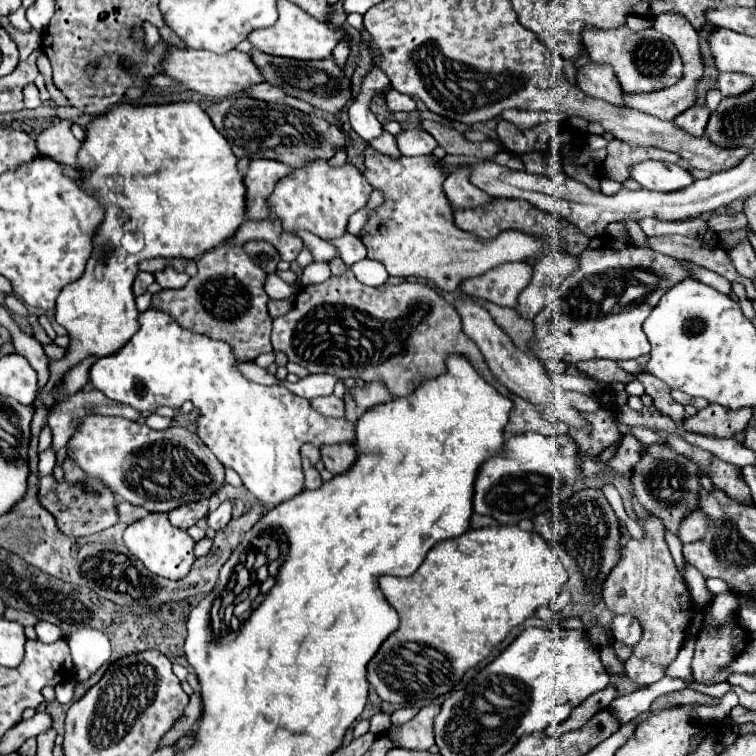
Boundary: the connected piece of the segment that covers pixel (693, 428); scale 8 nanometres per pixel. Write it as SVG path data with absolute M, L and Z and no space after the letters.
M707 405L693 417L685 417L681 427L691 433L715 437L715 439L729 439L735 433L747 429L751 421L751 409L725 409L721 405Z

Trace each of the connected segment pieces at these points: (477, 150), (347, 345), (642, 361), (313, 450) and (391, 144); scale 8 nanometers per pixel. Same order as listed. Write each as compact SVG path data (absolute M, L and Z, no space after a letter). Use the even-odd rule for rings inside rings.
M422 121L421 127L435 137L435 141L445 149L445 153L451 153L451 155L465 155L465 157L483 159L483 157L491 157L491 155L495 155L499 151L497 145L491 143L491 141L471 143L459 131L455 131L451 127L445 127L441 123Z
M351 271L329 277L319 285L303 287L295 297L295 307L273 321L273 349L283 351L289 361L303 365L309 373L329 373L339 379L363 379L383 383L393 397L403 397L419 385L423 377L435 377L445 371L445 353L467 355L479 373L491 381L503 395L513 399L507 433L537 431L557 435L533 405L509 395L497 385L477 345L461 331L461 317L427 283L401 283L385 289L373 289L355 279Z
M649 355L639 357L639 359L633 359L633 361L621 361L621 363L619 363L619 367L621 367L621 369L625 369L627 373L641 373L641 371L643 371L643 367L647 365L647 361L649 361Z
M305 443L303 447L301 447L301 457L303 457L303 471L305 471L305 463L317 463L321 457L319 457L319 449L315 447L315 445L311 445L311 443Z
M383 131L378 138L375 138L369 142L369 145L374 149L377 149L380 153L393 157L393 159L398 159L402 156L398 150L395 137L386 131Z

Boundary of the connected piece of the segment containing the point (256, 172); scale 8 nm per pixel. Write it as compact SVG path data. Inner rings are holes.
M251 159L249 161L249 169L243 179L245 189L247 189L247 195L245 195L247 219L251 219L251 221L267 219L269 209L265 207L265 199L271 195L273 185L291 171L293 169L289 165L283 165L283 163L271 161L271 159Z

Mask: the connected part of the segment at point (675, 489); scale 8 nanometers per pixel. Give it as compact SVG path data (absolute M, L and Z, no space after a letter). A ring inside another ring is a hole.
M667 443L649 445L627 475L627 481L631 483L631 495L637 497L651 517L661 517L663 527L675 535L679 535L681 521L687 517L687 513L699 509L699 465L689 457L673 451Z

